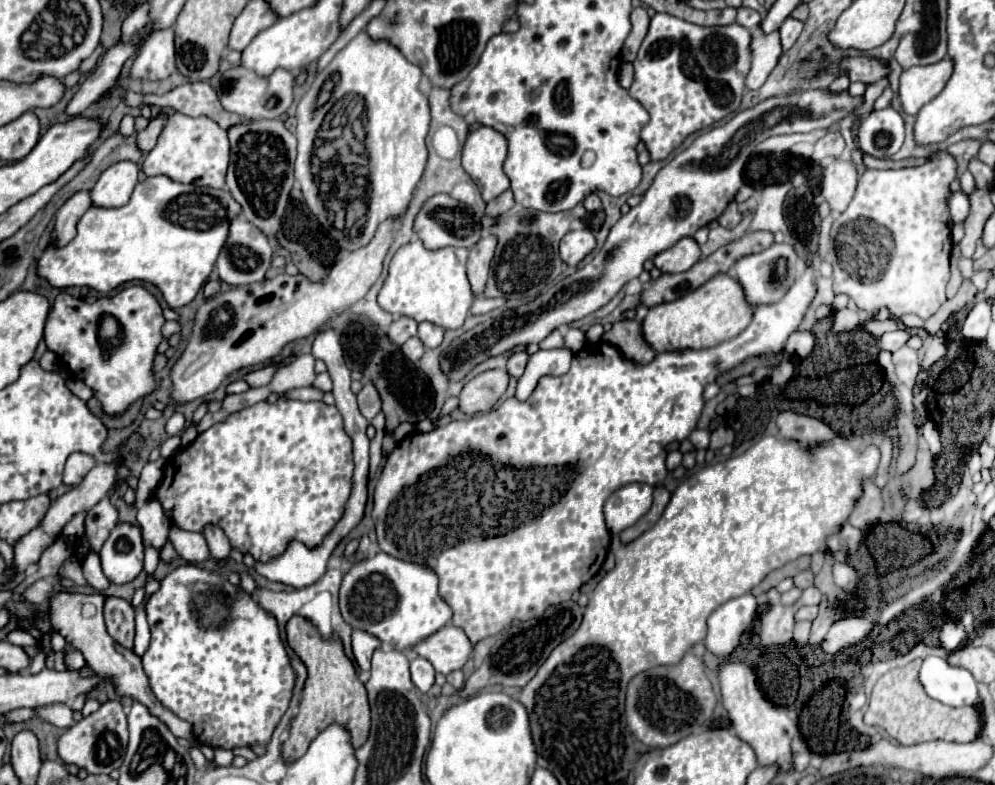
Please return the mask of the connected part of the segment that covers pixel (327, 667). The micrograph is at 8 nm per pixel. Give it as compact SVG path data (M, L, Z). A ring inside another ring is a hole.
M293 616L287 622L287 642L293 648L293 652L301 658L301 662L307 666L307 680L303 686L303 698L299 704L299 714L291 722L289 738L283 742L283 760L287 764L299 760L309 744L317 738L319 732L323 732L329 724L339 724L351 734L351 744L355 748L363 746L369 736L369 704L367 704L367 692L361 680L355 674L355 668L351 660L345 656L343 646L339 640L323 640L315 626L309 624L305 618Z

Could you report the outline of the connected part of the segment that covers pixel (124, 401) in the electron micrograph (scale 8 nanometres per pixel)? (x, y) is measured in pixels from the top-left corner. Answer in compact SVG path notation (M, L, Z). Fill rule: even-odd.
M139 284L123 288L113 296L103 296L93 304L81 298L75 298L67 292L61 292L55 298L53 308L47 316L45 344L59 358L59 362L63 362L73 374L77 374L93 390L93 396L101 402L101 408L105 410L105 414L117 416L117 414L123 414L133 402L155 392L157 382L153 376L153 360L157 356L157 346L163 340L163 334L161 334L163 324L165 324L165 318L163 318L163 308L159 300L145 286L139 286ZM105 316L111 316L113 322L117 324L115 330L111 328L111 334L107 336L103 336Z

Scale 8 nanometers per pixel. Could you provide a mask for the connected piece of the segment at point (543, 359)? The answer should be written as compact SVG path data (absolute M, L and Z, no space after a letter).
M569 348L539 350L539 352L531 354L527 370L519 378L515 398L517 400L527 400L541 376L563 376L569 370L571 360L573 360L573 350L569 350Z

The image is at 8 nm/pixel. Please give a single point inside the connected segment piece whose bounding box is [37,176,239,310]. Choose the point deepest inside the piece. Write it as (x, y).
(170, 234)

